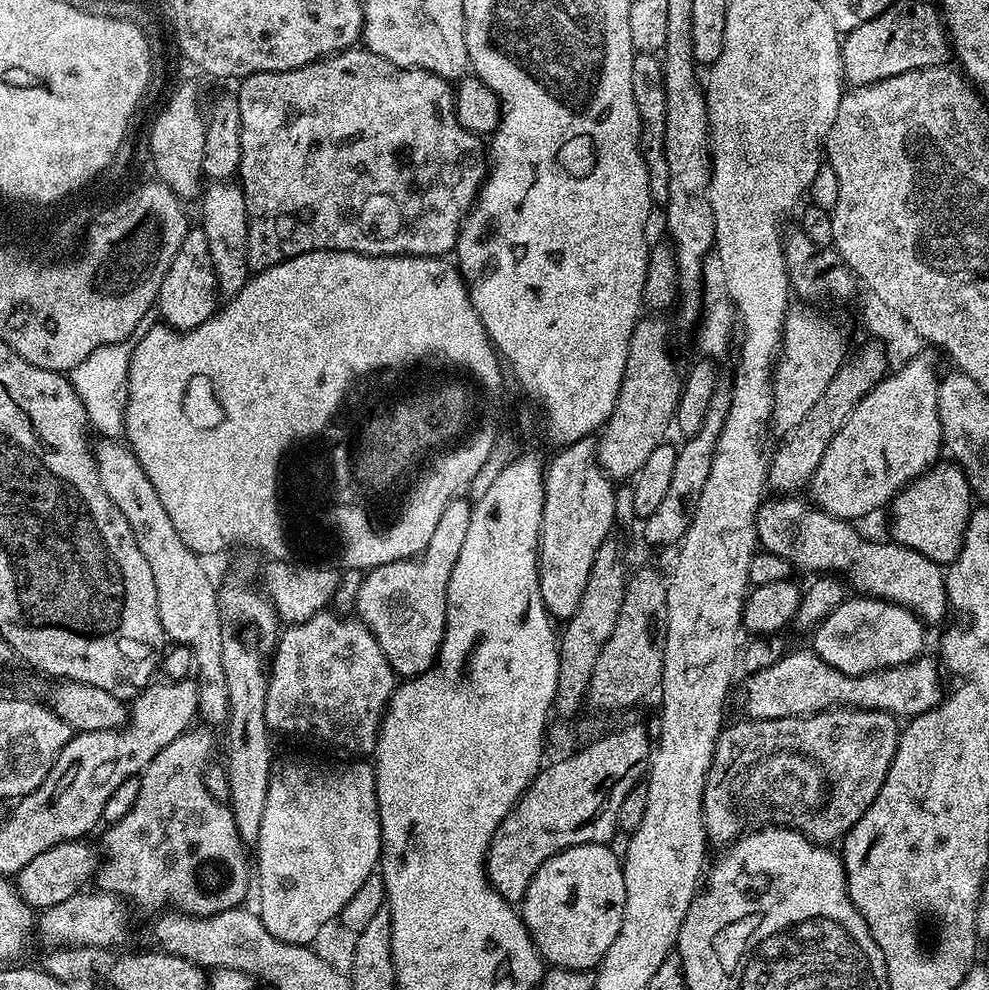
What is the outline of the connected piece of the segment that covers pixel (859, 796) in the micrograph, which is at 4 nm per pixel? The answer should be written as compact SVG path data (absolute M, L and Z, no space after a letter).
M837 706L826 712L815 712L813 716L795 716L794 718L778 718L777 720L749 720L741 718L737 724L729 723L721 731L716 739L716 749L712 765L706 778L704 787L704 825L708 835L709 845L727 846L734 840L739 840L742 833L749 827L748 820L760 819L759 823L764 826L771 825L773 821L785 828L795 828L804 836L810 837L817 844L831 845L831 840L839 841L847 836L848 831L855 826L858 818L866 814L866 810L878 798L878 790L882 790L886 774L892 765L892 759L896 756L898 743L898 720L890 712L883 712L878 708L854 708L851 706Z

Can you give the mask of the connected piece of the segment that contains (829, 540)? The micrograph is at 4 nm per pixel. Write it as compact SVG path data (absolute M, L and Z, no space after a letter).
M780 494L775 498L776 500L771 500L771 498L765 499L761 503L760 508L756 512L756 539L758 541L759 547L765 552L773 552L778 554L778 558L786 558L786 562L790 562L793 569L800 570L800 568L805 568L806 571L812 572L811 574L845 574L848 572L847 579L850 581L852 579L852 584L860 592L865 592L868 596L877 596L880 600L889 600L889 605L899 606L901 609L907 610L920 617L921 621L925 625L931 626L931 624L936 624L944 615L949 615L950 605L948 603L948 591L944 585L946 579L946 572L941 565L937 564L935 560L926 558L918 550L913 548L907 548L901 544L895 542L887 542L888 544L879 544L876 540L867 540L862 533L856 529L857 525L855 523L849 522L847 520L839 520L837 516L832 516L829 512L824 512L821 508L813 506L807 499L799 500L800 496L796 494Z

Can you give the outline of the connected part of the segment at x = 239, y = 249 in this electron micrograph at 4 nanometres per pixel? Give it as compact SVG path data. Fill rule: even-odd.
M212 182L203 189L198 203L201 212L198 224L206 234L210 258L216 271L216 287L221 297L231 298L238 295L250 278L248 211L244 190L236 182Z

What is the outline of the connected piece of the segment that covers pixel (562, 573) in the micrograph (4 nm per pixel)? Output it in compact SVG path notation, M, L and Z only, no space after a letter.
M589 438L573 444L565 444L552 461L547 461L544 474L544 505L540 527L540 593L549 617L567 622L582 602L582 590L586 590L586 578L590 578L590 566L594 566L594 554L598 546L609 539L611 528L616 524L615 494L613 481L596 463L596 440Z

